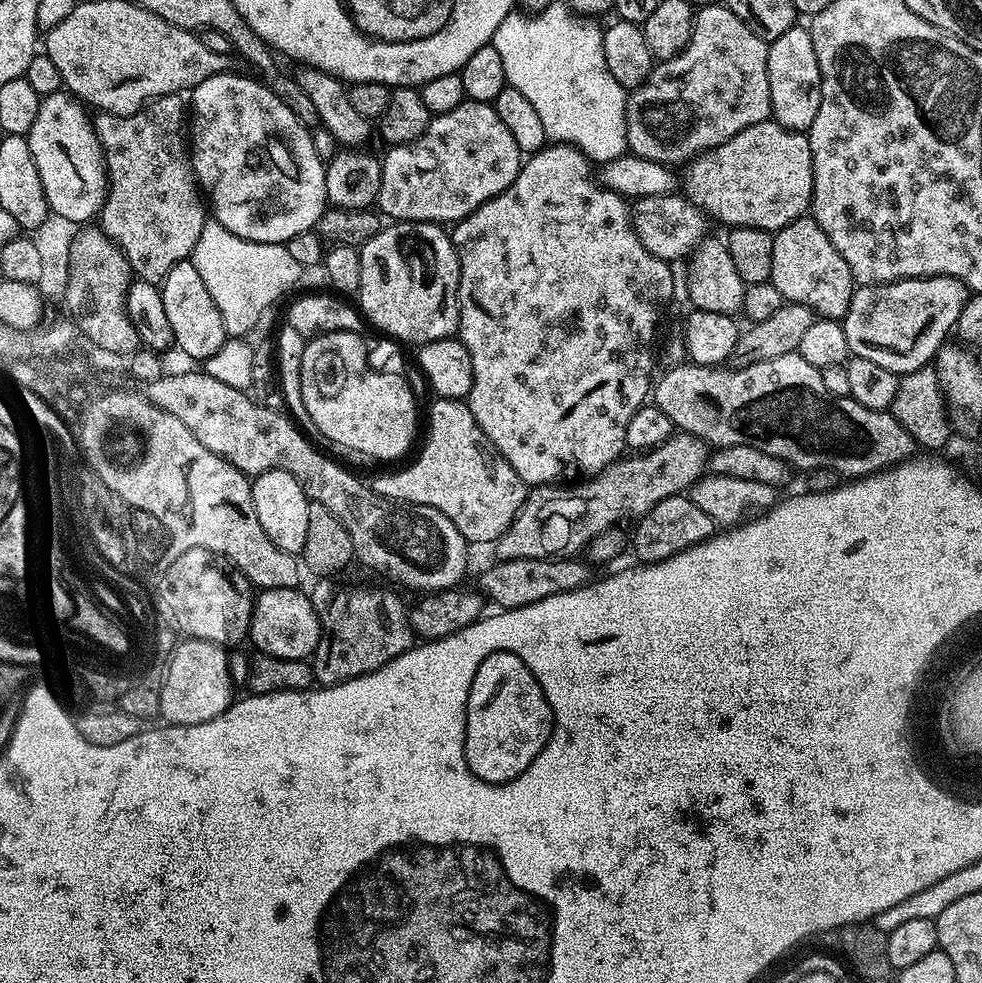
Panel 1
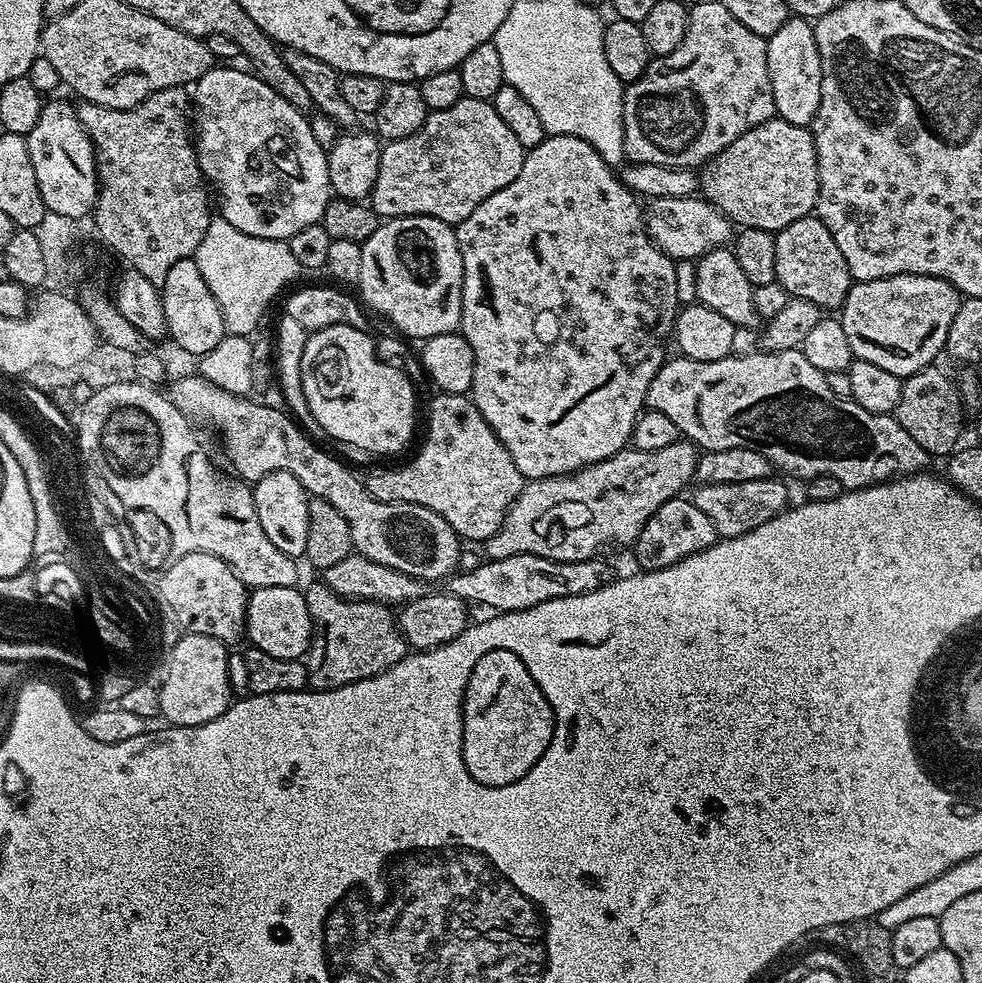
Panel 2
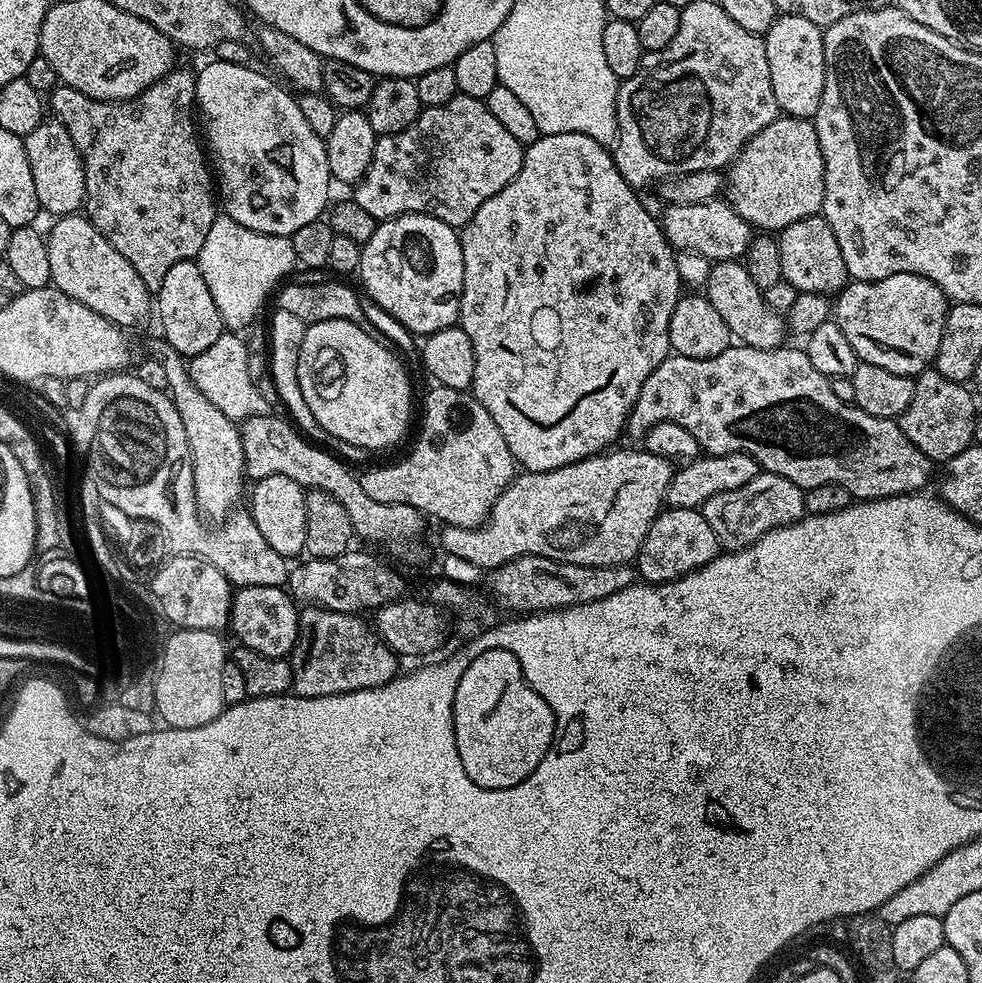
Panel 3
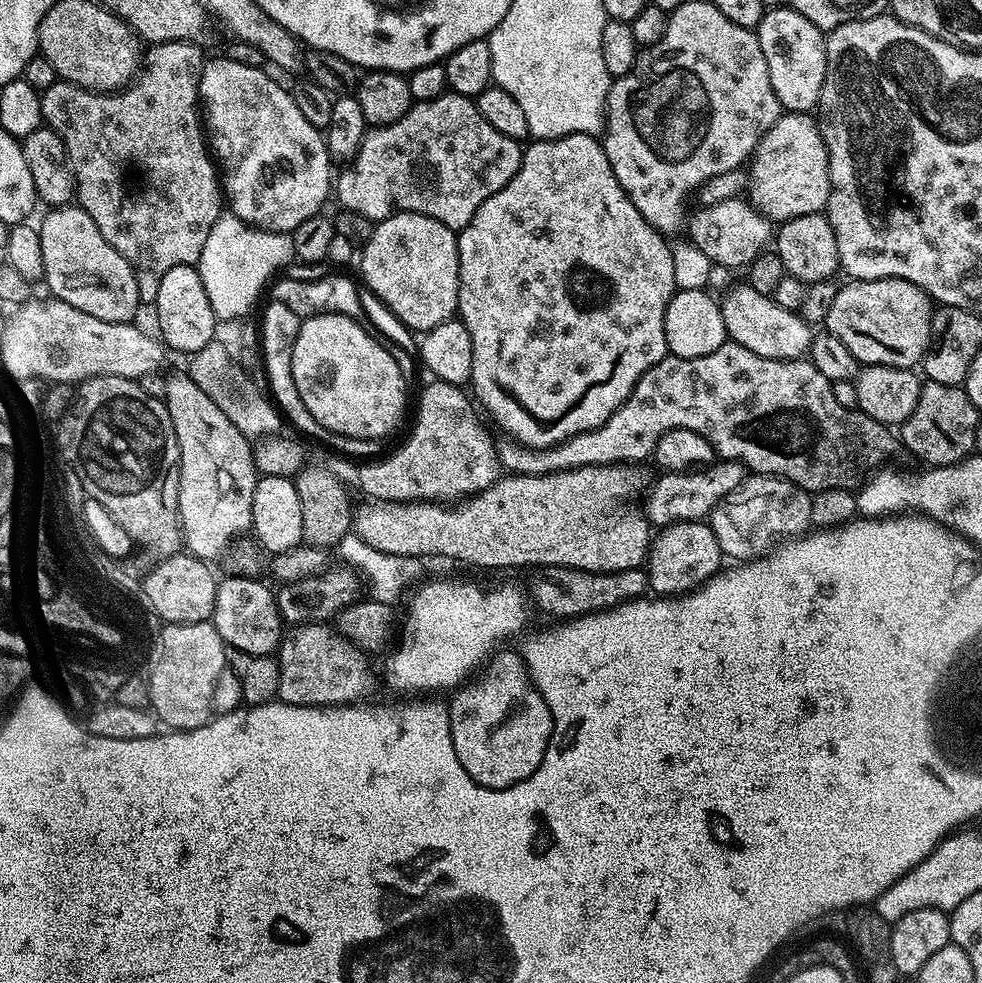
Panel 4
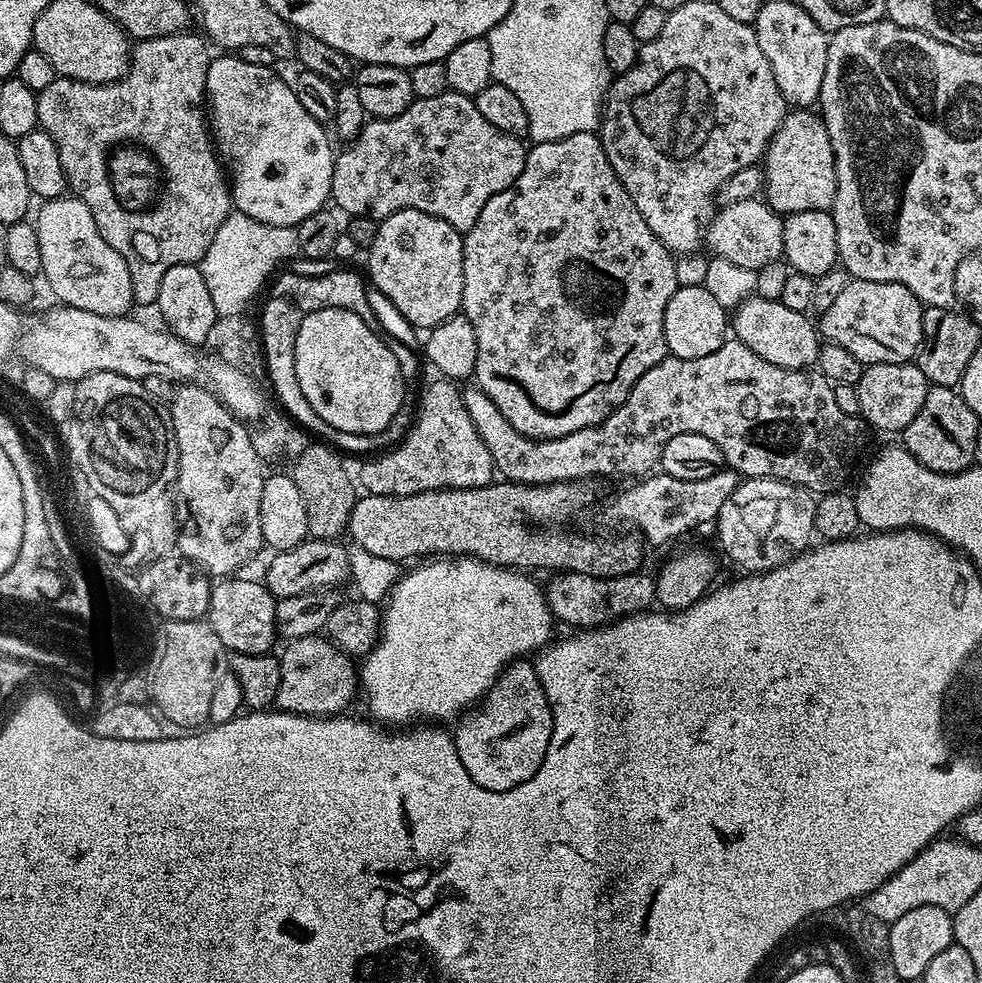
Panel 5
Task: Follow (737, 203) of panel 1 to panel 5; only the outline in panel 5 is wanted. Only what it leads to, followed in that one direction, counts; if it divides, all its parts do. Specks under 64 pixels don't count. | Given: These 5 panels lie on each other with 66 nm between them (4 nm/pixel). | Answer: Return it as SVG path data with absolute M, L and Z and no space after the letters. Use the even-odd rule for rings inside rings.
M812 110L785 111L784 121L772 135L768 150L762 157L764 170L763 199L777 214L801 212L802 210L831 209L836 193L836 167L834 166L834 146L830 146L830 134L826 134L826 126L819 115Z

